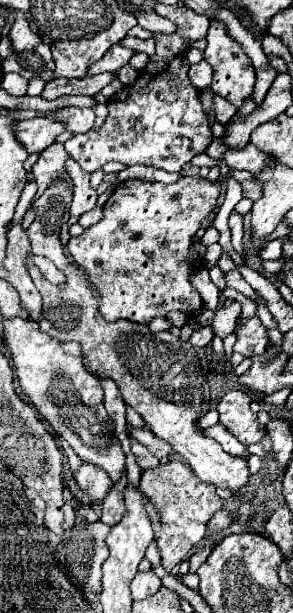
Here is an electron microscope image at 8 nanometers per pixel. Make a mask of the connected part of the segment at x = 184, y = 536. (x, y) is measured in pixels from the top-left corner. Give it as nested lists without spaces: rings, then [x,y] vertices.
[[[171,459],[167,465],[159,465],[157,469],[143,471],[139,489],[151,499],[155,511],[161,517],[161,531],[155,539],[161,553],[161,565],[167,573],[171,573],[181,561],[189,557],[193,547],[201,543],[201,539],[205,537],[207,521],[215,511],[221,509],[223,499],[215,493],[215,485],[199,481],[185,463],[175,459]]]

